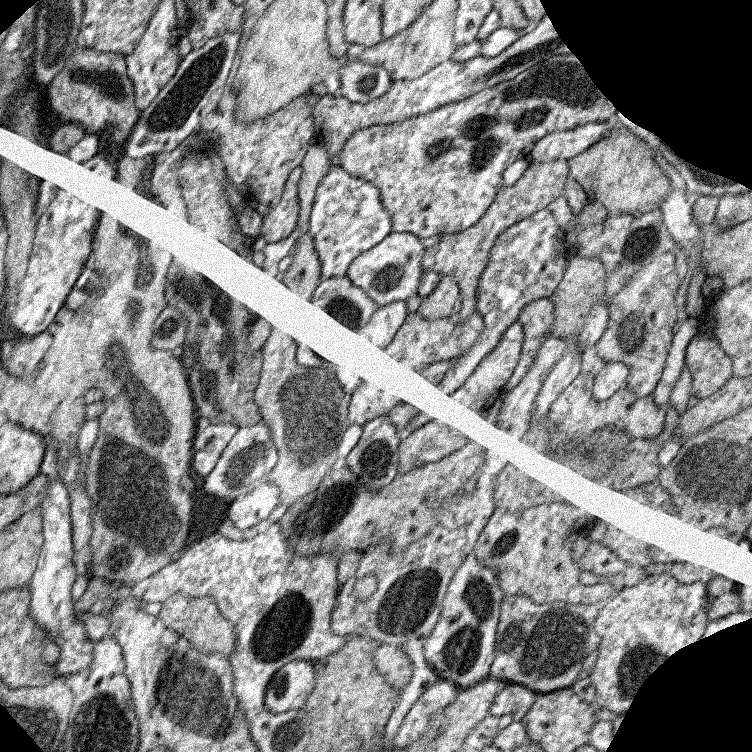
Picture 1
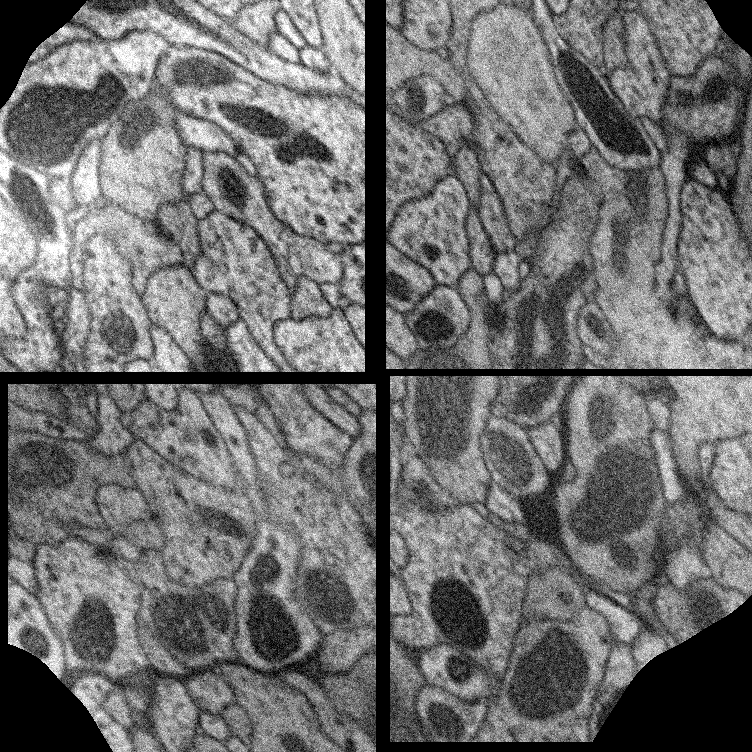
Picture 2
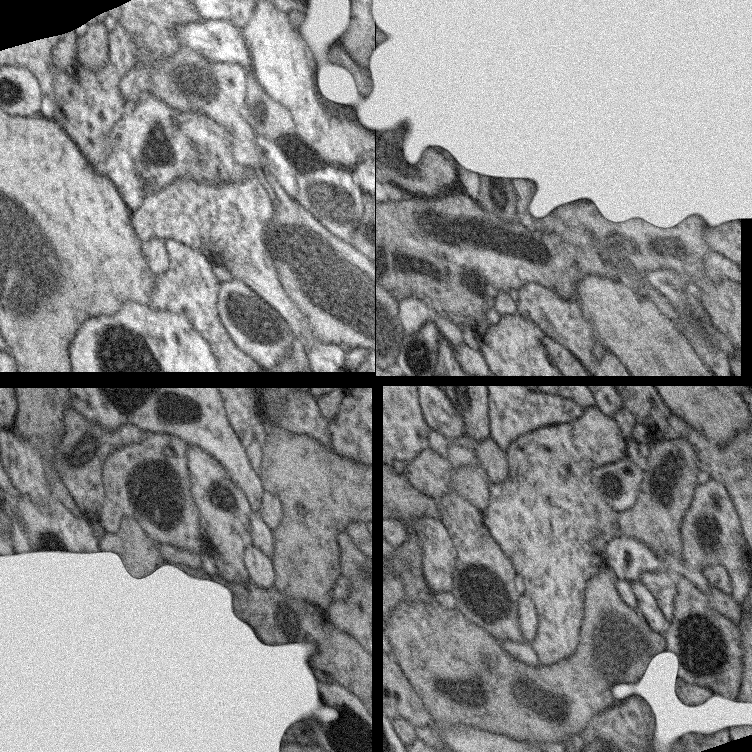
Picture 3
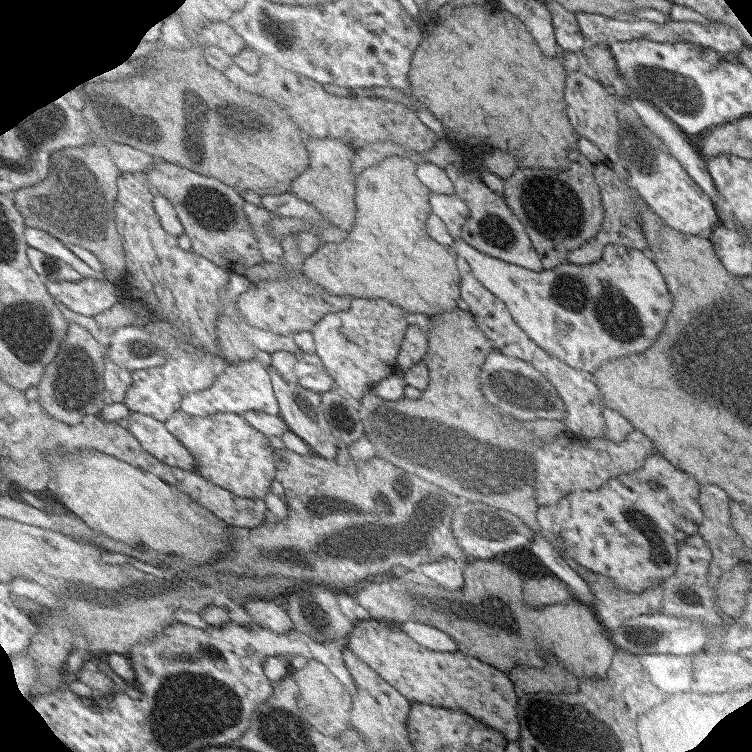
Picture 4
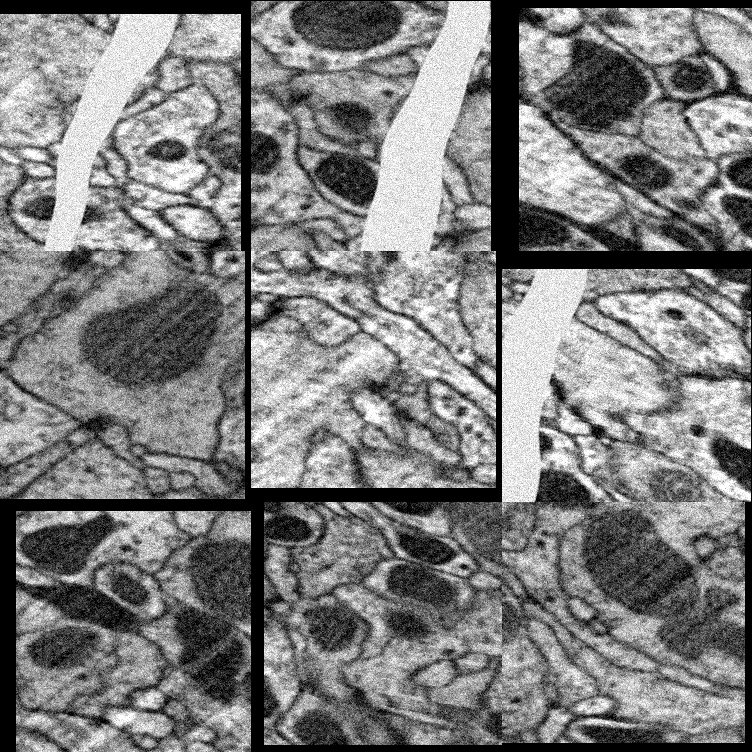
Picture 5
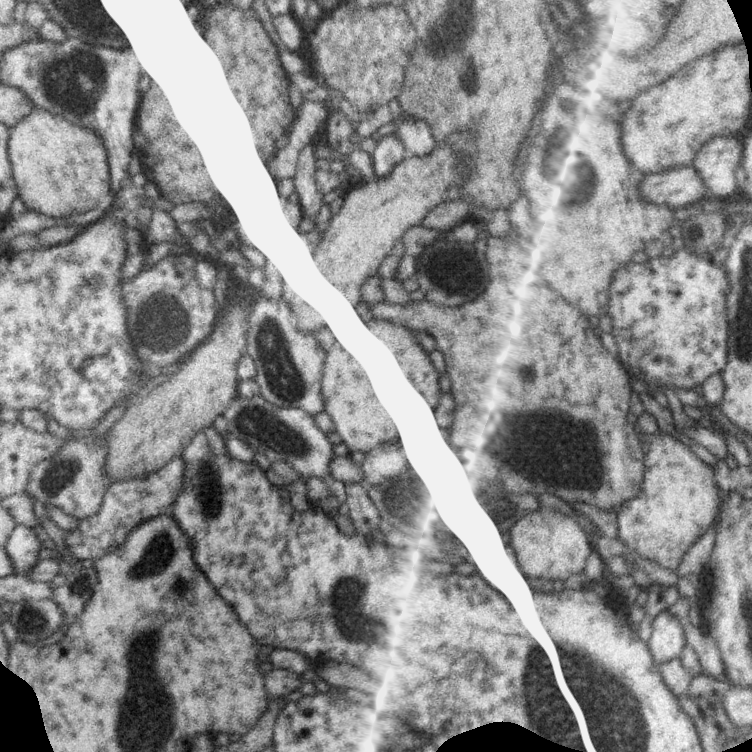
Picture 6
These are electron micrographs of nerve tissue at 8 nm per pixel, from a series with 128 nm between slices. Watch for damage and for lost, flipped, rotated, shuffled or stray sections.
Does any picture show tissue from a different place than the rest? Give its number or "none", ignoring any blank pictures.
6

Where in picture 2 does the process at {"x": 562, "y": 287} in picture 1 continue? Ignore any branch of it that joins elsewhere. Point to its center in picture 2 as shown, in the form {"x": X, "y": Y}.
{"x": 175, "y": 301}

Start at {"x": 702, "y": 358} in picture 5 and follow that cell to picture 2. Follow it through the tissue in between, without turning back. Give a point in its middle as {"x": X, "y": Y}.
{"x": 482, "y": 254}

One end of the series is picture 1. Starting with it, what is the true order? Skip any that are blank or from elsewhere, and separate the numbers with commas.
1, 2, 3, 4, 5

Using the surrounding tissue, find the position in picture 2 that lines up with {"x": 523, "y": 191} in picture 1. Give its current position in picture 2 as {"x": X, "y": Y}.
{"x": 237, "y": 190}

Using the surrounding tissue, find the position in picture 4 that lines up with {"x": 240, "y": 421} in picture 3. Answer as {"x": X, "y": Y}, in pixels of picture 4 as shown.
{"x": 490, "y": 303}

